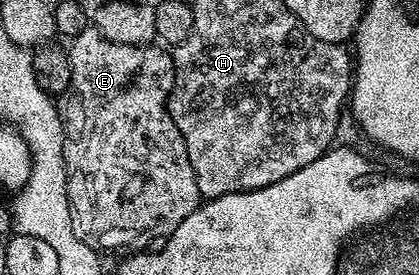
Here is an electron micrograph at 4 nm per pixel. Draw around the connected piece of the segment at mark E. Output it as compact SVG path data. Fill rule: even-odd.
M95 28L79 32L79 36L75 36L71 40L70 46L73 47L68 47L67 53L71 68L71 84L68 88L67 99L69 98L69 106L73 109L73 119L70 122L68 119L67 125L64 127L65 143L61 149L61 155L65 161L65 183L69 193L73 234L79 236L79 240L83 240L83 244L94 247L101 252L106 252L105 250L144 251L148 247L145 246L148 242L153 242L156 238L164 240L173 234L175 228L179 228L179 224L183 224L183 220L187 220L187 216L191 216L191 212L195 212L203 201L197 177L191 168L191 160L187 156L187 148L183 144L183 136L179 132L179 128L175 128L175 120L171 120L169 115L167 103L173 87L172 53L157 44L132 46L122 42L112 42L104 38Z

